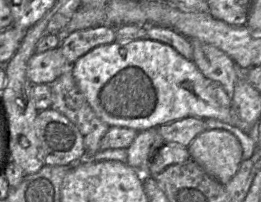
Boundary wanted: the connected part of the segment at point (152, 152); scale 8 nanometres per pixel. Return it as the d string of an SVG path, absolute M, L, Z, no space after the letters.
M157 127L140 131L127 148L128 157L126 163L139 172L144 172L148 169L159 149L165 144L166 142Z

